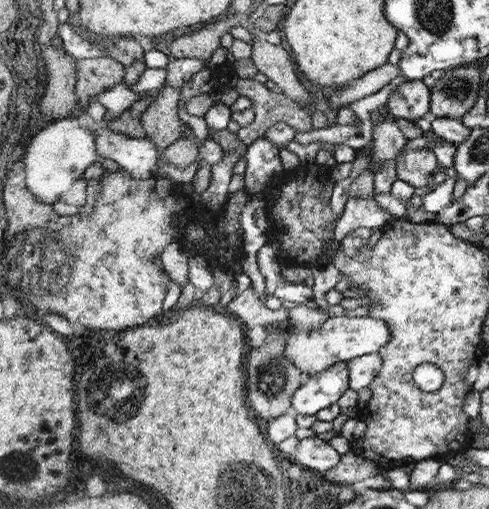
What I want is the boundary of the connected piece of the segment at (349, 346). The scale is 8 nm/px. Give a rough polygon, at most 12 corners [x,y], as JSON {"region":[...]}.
{"region":[[329,316],[314,330],[274,322],[288,359],[310,377],[378,353],[392,339],[374,317]]}

